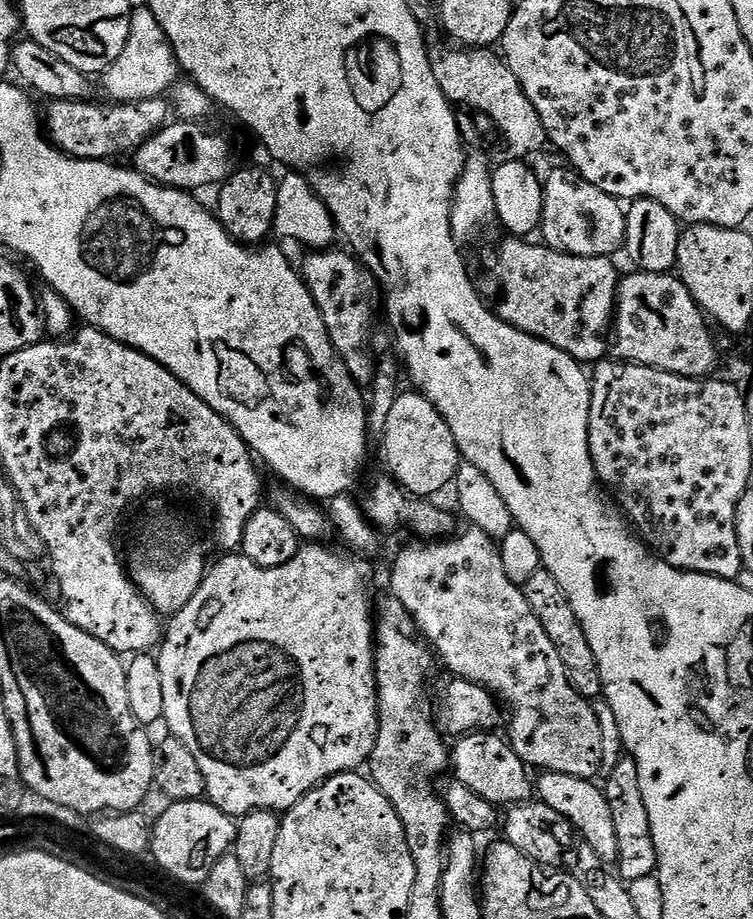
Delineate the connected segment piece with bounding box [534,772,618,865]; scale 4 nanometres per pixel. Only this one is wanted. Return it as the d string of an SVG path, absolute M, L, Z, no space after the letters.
M540 772L534 780L534 792L539 803L558 810L562 820L569 820L573 829L588 843L587 851L597 856L605 865L617 863L618 836L614 834L614 822L610 818L610 808L604 797L603 787L599 783L579 780L570 774Z

